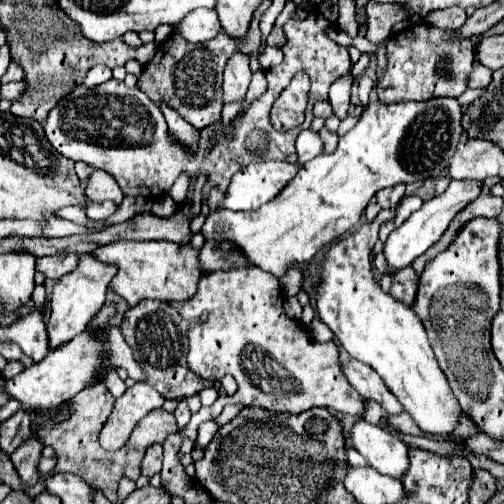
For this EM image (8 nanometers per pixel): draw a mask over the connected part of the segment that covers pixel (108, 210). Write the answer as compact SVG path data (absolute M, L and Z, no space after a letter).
M104 201L104 203L88 203L88 209L86 209L86 215L90 219L108 219L114 211L118 209L118 205L114 201Z

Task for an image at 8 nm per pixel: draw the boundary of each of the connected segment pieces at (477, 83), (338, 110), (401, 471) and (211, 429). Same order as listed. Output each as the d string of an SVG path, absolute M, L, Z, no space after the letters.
M480 65L480 67L472 69L468 85L470 87L488 87L490 81L492 81L492 69L486 69L484 65Z
M352 73L348 77L340 77L330 87L330 105L334 109L334 115L342 121L348 115L348 103L350 103L350 91L352 91Z
M360 421L350 435L354 447L368 459L368 463L382 475L402 479L408 473L410 447L392 433Z
M206 421L206 423L202 423L200 429L198 429L198 443L196 443L196 445L206 447L206 445L210 443L210 439L218 433L218 429L220 429L220 425L218 425L216 421Z

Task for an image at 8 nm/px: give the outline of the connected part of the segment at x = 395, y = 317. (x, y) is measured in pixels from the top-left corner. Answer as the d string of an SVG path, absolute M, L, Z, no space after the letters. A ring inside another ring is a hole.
M394 207L380 211L380 215L368 223L362 225L354 231L354 235L350 235L346 239L346 243L336 243L324 263L322 263L322 283L316 289L316 309L320 319L332 329L332 333L336 335L338 343L358 361L370 365L372 369L376 369L376 373L382 377L382 381L386 383L386 387L400 399L404 411L416 421L416 425L422 429L422 433L428 435L450 435L454 433L454 429L458 429L460 425L460 417L462 417L462 409L458 399L454 397L446 375L442 373L442 369L436 363L436 357L432 353L432 347L426 339L426 331L420 323L420 319L416 317L416 313L402 305L400 301L394 301L388 293L380 291L376 279L372 277L372 247L378 239L378 229L380 223L386 219L392 219L394 215Z

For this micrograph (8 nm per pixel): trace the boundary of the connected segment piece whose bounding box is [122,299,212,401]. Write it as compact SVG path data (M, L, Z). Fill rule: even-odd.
M144 299L138 305L130 307L124 313L122 335L130 349L134 351L134 359L142 367L146 375L146 383L154 387L164 399L186 399L198 395L202 389L210 387L212 381L198 377L190 371L186 363L188 355L188 327L190 321L184 319L170 303Z

